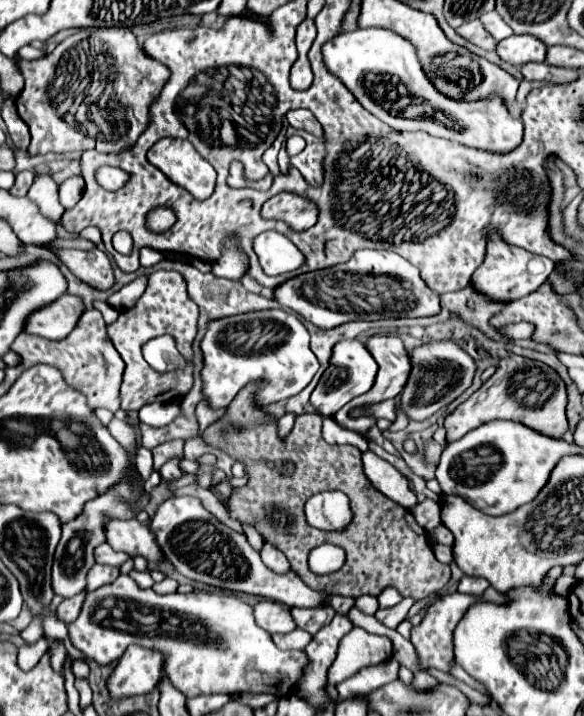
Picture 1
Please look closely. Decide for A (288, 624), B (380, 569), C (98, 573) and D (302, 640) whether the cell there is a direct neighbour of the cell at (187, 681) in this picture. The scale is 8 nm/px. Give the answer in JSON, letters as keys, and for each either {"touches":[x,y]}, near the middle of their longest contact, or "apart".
{"A":{"touches":[258,624]},"B":"apart","C":{"touches":[103,585]},"D":{"touches":[283,649]}}

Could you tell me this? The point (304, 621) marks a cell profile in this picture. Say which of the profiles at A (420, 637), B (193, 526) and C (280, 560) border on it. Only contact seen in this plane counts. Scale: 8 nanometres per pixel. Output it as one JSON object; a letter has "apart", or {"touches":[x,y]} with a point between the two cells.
{"A":"apart","B":{"touches":[307,607]},"C":"apart"}

